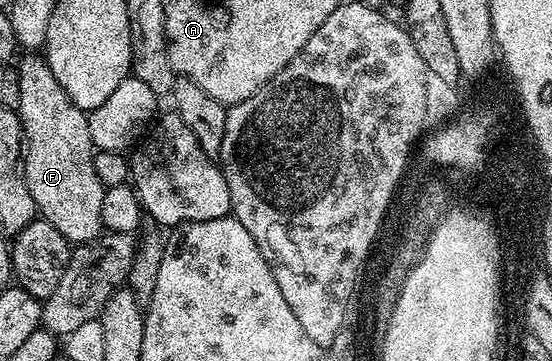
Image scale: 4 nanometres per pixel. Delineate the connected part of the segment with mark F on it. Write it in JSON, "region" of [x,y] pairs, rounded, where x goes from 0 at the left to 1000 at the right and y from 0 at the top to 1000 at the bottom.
{"region":[[[49,147],[31,175],[38,280],[34,332],[42,349],[42,488],[60,543],[65,587],[89,609],[130,679],[163,673],[188,637],[183,601],[187,507],[176,490],[172,421],[159,310],[149,307],[111,247],[83,161]]]}

